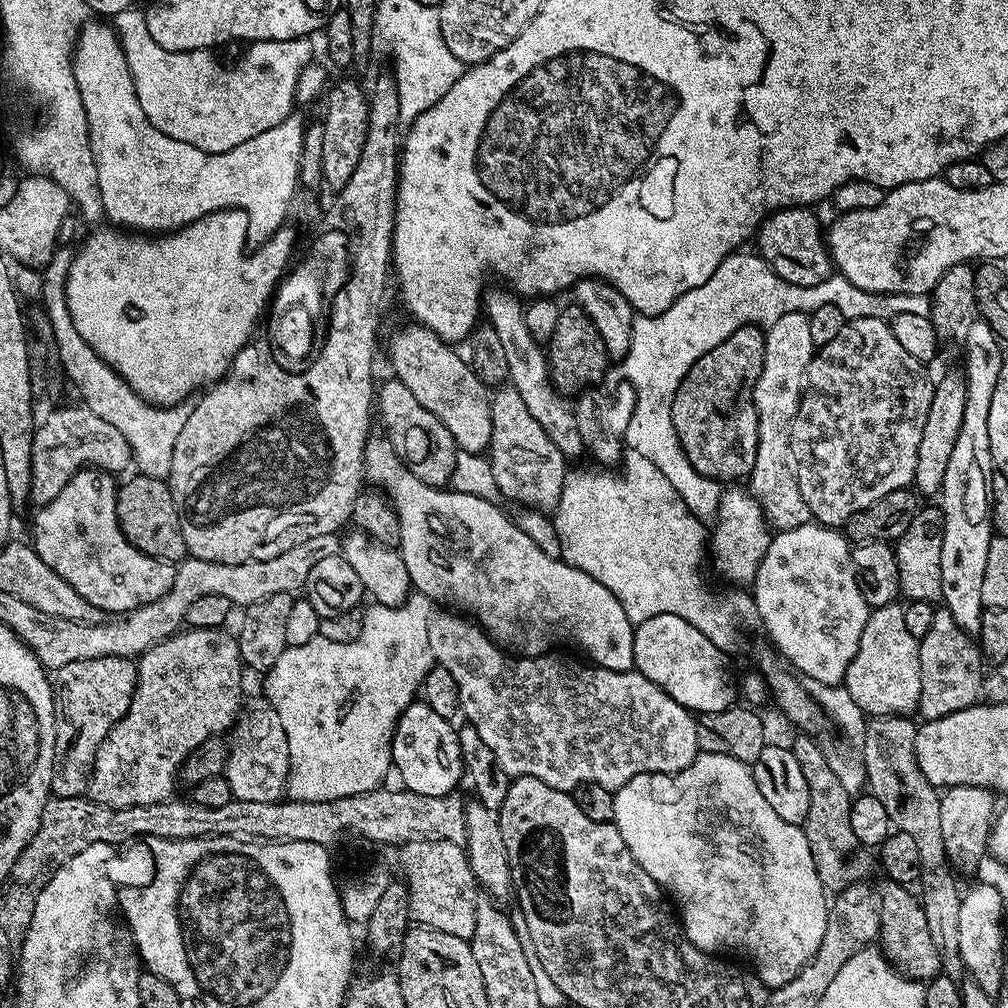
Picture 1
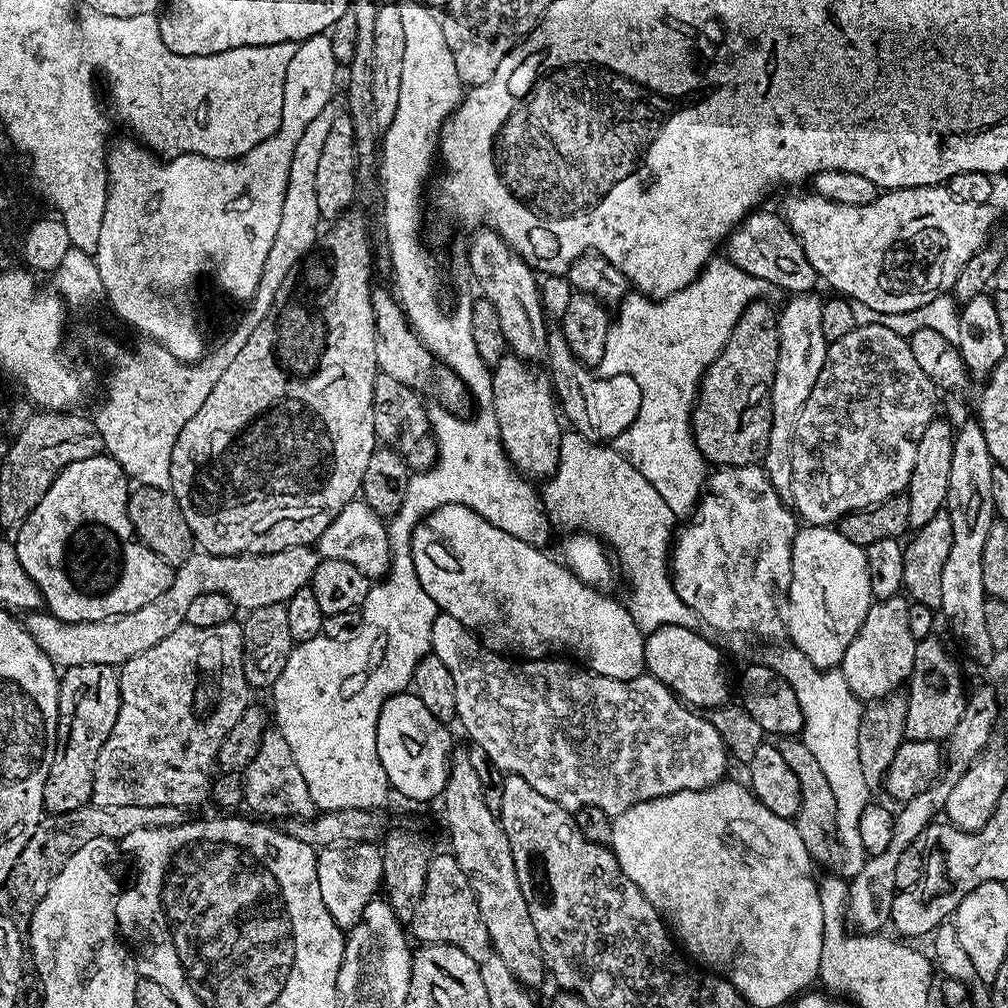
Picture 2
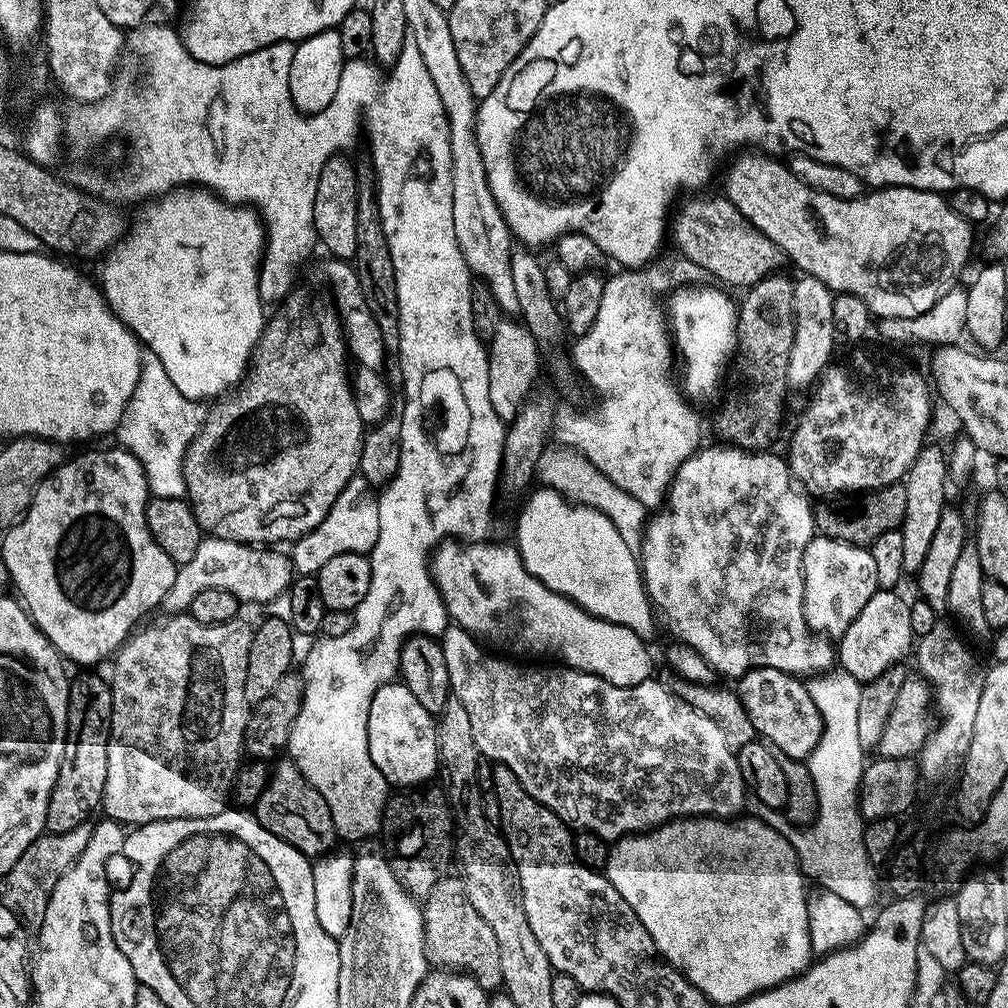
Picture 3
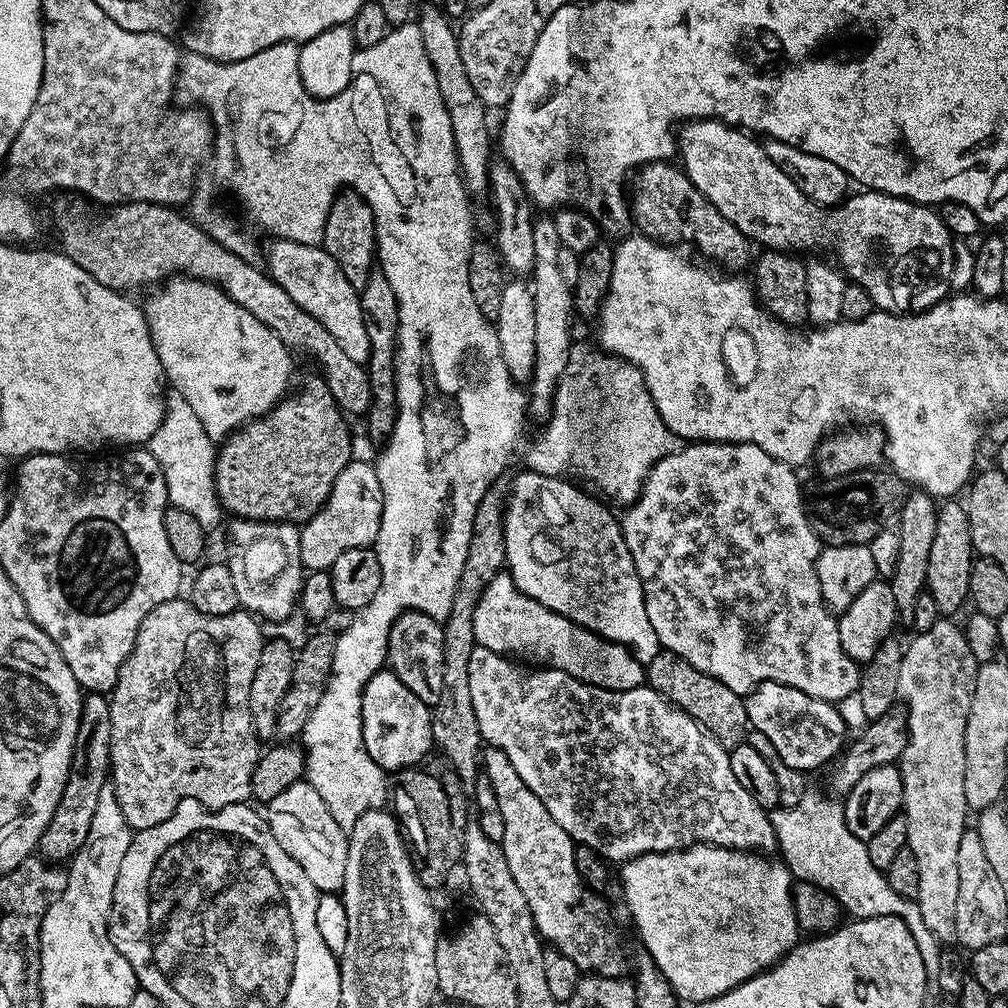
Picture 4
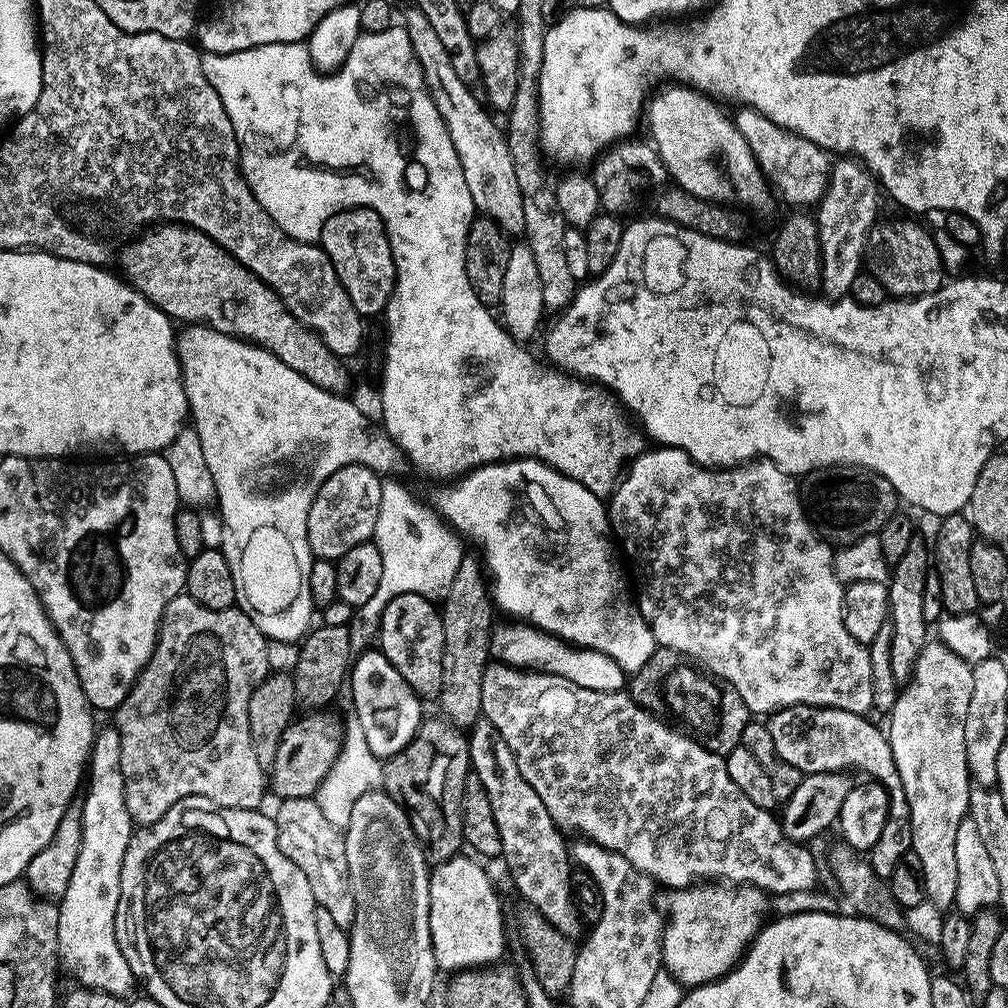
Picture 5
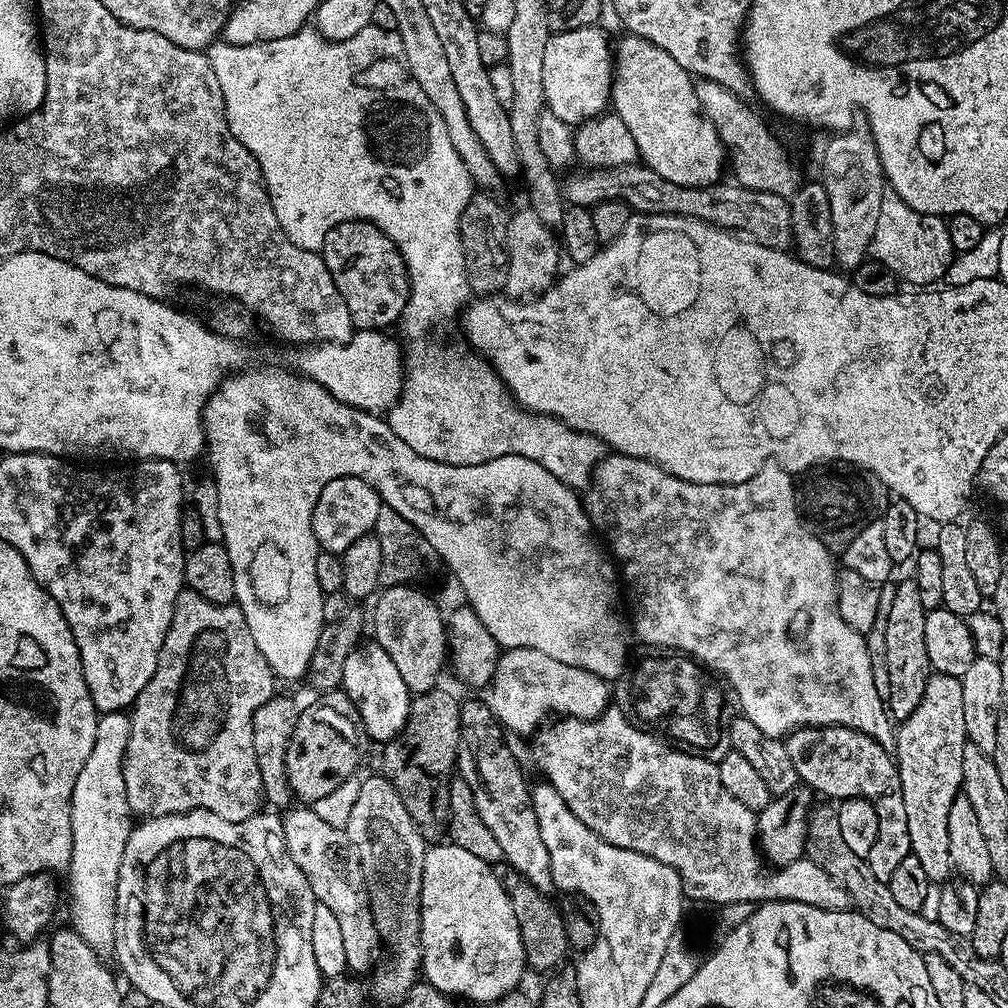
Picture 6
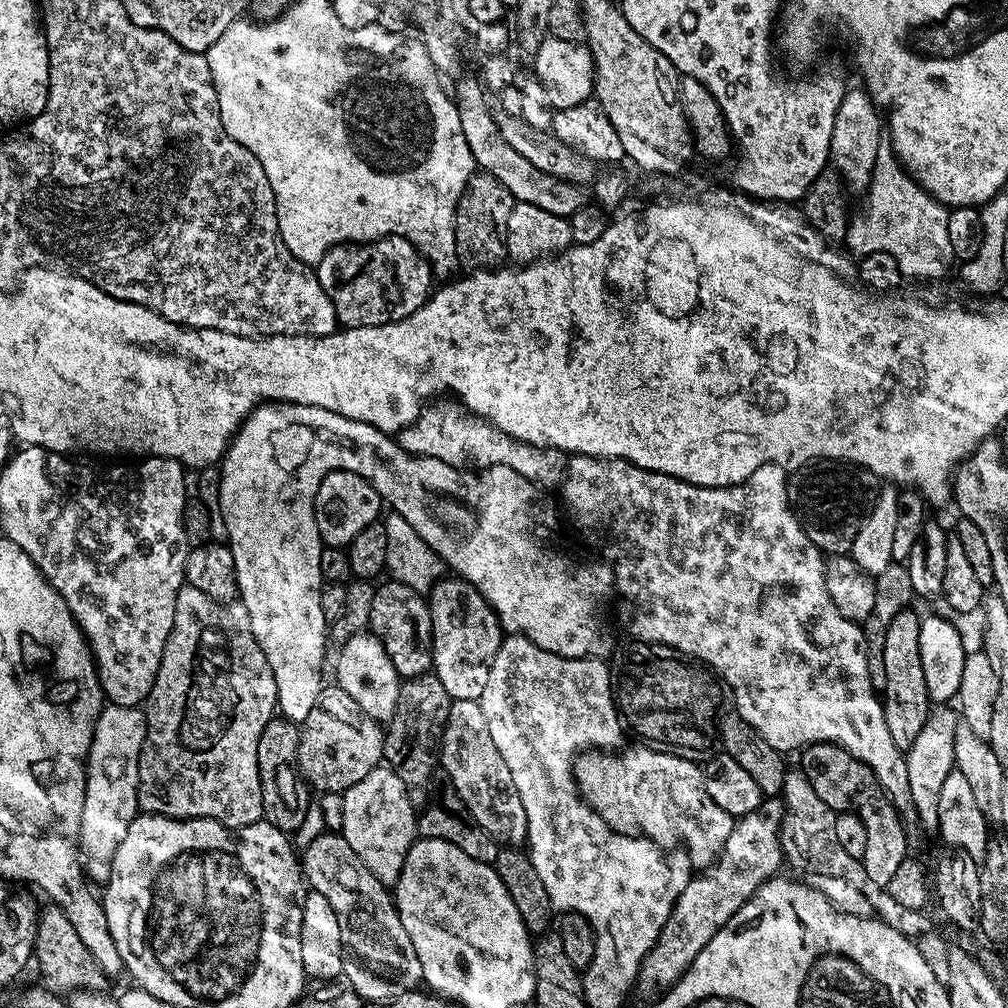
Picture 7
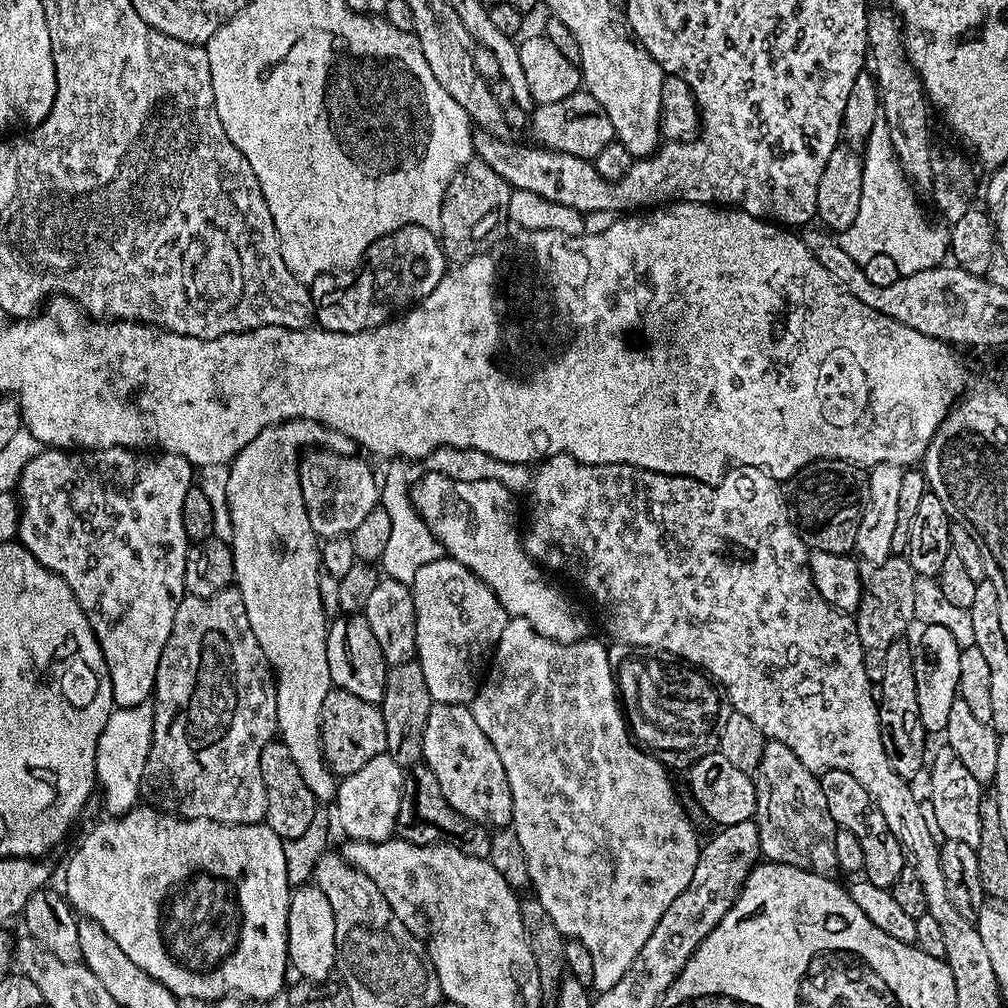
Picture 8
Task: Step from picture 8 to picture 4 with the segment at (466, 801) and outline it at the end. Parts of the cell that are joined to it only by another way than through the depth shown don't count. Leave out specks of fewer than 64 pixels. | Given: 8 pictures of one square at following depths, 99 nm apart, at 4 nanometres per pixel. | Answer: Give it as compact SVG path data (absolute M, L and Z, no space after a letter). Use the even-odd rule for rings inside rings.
M491 746L485 747L482 752L482 772L490 778L490 786L494 786L494 798L498 798L498 810L502 810L502 826L504 839L502 847L506 854L506 862L510 866L510 874L514 874L514 882L526 894L526 903L530 905L530 914L536 923L536 931L541 941L558 949L574 966L578 966L581 973L597 976L619 977L624 968L624 948L620 945L620 936L616 933L616 924L612 921L612 912L603 895L594 892L584 884L575 869L575 850L577 845L572 837L554 822L554 818L542 806L542 802L518 778L514 766L510 766L510 758L502 754L502 750Z

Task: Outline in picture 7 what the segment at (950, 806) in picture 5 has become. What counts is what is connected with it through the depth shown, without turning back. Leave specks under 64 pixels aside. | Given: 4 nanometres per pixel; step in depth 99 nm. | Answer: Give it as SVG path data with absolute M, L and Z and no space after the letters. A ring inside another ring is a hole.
M936 706L926 718L926 726L914 738L914 746L906 749L906 774L910 774L910 794L918 810L920 826L925 830L939 829L938 794L942 791L942 782L954 771L954 734L958 723L958 712L952 706Z

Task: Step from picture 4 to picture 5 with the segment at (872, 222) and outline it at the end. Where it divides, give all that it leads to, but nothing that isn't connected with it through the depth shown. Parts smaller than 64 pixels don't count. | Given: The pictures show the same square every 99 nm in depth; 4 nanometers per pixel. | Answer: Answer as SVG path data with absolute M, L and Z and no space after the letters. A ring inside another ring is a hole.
M679 82L664 87L669 88L653 91L647 101L647 135L675 187L717 204L733 204L744 210L753 208L756 212L770 211L772 196L774 200L773 189L762 174L750 146L746 146L746 138L742 138L737 130L735 119L729 113L727 116L720 109L723 107L703 92ZM915 219L896 220L893 224L877 223L876 227L868 234L868 251L866 253L866 270L882 282L882 286L896 298L911 298L930 294L938 290L941 284L945 283L944 260L940 257L940 248L936 245L936 240L920 224L915 224Z

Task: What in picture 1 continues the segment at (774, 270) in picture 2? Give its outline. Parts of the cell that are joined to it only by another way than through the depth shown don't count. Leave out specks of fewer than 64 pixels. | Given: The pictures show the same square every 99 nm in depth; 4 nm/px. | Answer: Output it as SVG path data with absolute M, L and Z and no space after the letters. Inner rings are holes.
M808 206L782 208L773 212L759 225L755 233L755 251L788 284L794 286L818 286L834 274L834 265L829 257L822 224L816 221L813 209Z

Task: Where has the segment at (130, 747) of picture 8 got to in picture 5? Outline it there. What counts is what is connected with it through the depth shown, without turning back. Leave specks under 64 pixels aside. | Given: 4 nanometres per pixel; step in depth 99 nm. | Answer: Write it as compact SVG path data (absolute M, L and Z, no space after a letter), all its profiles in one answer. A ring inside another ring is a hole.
M114 726L101 727L92 741L80 809L82 848L78 850L78 862L74 862L74 874L70 874L66 894L59 901L58 964L76 979L73 981L79 987L127 997L134 977L130 962L126 962L118 946L116 911L122 886L122 862L126 858L126 846L130 846L134 825L124 797L122 738Z

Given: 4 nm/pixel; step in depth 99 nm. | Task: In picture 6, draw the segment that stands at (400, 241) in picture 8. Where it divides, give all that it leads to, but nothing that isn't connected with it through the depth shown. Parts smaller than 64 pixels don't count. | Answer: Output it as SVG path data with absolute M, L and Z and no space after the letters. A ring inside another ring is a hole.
M341 220L338 226L334 226L326 234L322 255L326 262L326 270L330 270L330 278L334 278L334 286L338 294L342 294L342 302L346 302L346 310L350 310L350 318L353 319L353 326L356 330L388 330L392 323L399 321L404 315L404 307L408 301L408 267L394 242L387 236L382 229L375 224L368 223L367 220Z

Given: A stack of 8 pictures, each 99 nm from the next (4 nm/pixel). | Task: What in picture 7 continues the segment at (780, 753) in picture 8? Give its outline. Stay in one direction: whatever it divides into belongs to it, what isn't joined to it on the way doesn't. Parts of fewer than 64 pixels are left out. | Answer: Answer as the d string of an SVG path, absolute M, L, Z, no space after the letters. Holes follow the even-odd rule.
M785 771L784 791L784 817L780 827L780 845L784 851L784 859L789 865L801 868L804 874L830 874L834 878L846 878L846 882L854 882L866 898L870 898L873 909L878 913L878 918L886 926L898 930L898 934L909 938L919 938L927 932L933 931L934 924L928 917L927 911L909 910L906 906L894 902L890 898L887 888L880 888L878 882L866 878L863 859L852 852L848 852L846 845L840 841L840 832L836 829L837 813L822 798L818 798L814 786L804 776L803 771Z

